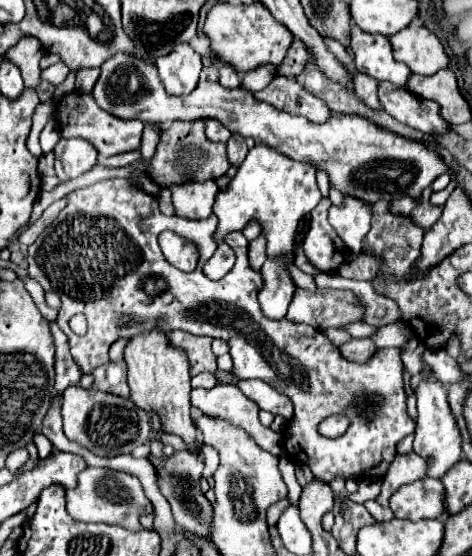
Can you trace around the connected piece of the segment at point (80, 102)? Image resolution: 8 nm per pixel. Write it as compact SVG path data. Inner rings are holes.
M82 92L64 94L56 106L56 122L60 126L60 138L94 140L94 148L102 156L114 156L114 154L122 154L128 150L136 150L140 146L140 134L144 128L144 124L140 120L120 120L120 118L112 116L110 112L100 110L92 92L88 92L88 94L82 94Z

